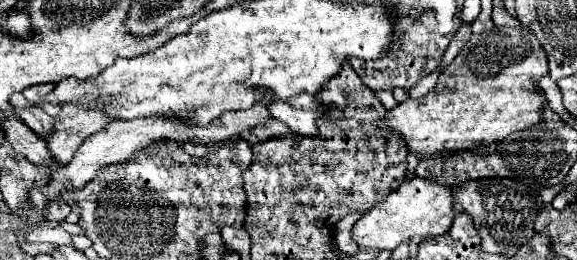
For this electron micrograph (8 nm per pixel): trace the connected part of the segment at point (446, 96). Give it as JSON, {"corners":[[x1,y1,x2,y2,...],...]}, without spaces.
{"corners":[[495,27,471,35,453,63,441,73,435,88,423,99,399,103,381,121,381,127,395,129,407,141,409,151,423,157,489,145,541,121,547,99,537,83,547,73,547,51,531,29]]}

